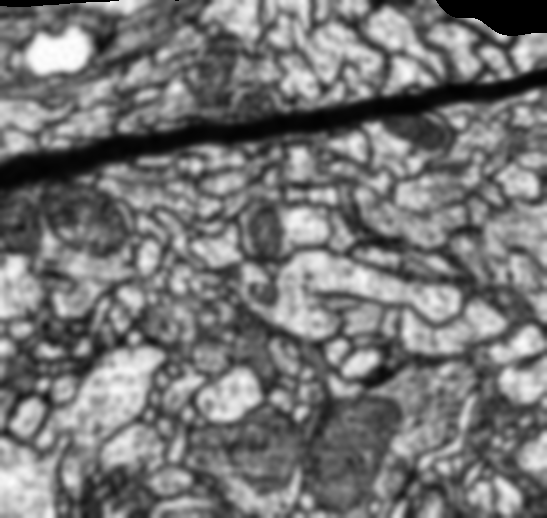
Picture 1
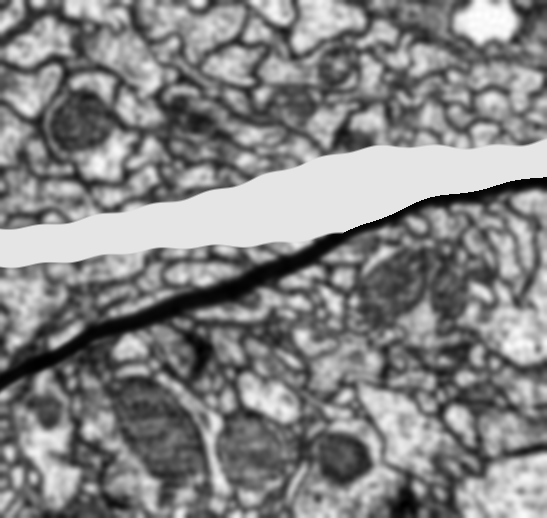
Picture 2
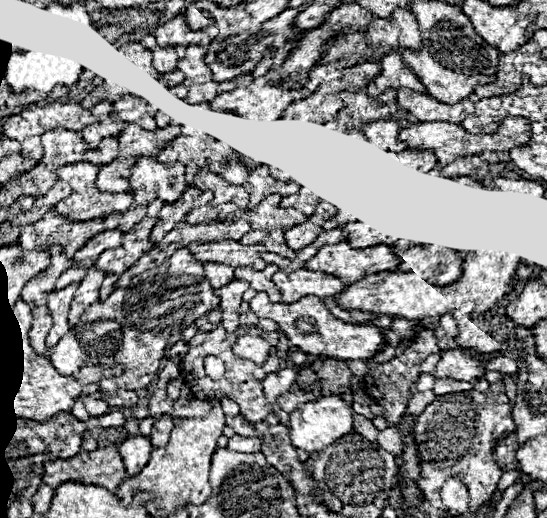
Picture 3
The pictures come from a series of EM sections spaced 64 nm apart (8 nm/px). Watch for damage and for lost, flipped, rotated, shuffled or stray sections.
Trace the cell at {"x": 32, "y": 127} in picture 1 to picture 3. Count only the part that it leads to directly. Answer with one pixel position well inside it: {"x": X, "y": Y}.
{"x": 27, "y": 127}

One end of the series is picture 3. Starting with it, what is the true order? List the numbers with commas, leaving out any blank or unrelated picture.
3, 2, 1

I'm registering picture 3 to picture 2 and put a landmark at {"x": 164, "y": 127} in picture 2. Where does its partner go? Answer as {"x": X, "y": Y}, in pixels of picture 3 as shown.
{"x": 382, "y": 54}

